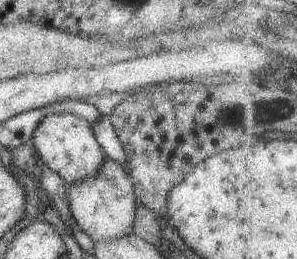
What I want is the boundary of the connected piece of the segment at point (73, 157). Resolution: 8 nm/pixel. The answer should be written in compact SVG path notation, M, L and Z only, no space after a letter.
M58 112L40 118L32 132L30 142L41 162L54 174L63 180L64 184L74 184L78 180L92 178L98 174L104 162L104 152L96 138L89 122L80 115Z

